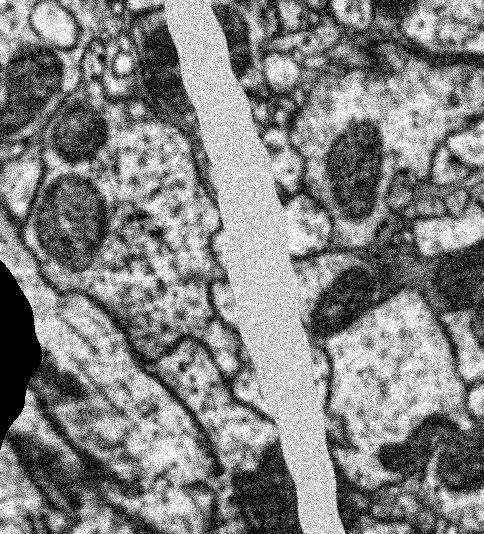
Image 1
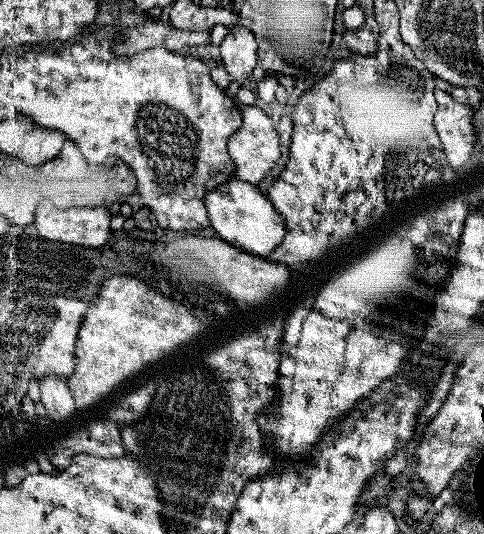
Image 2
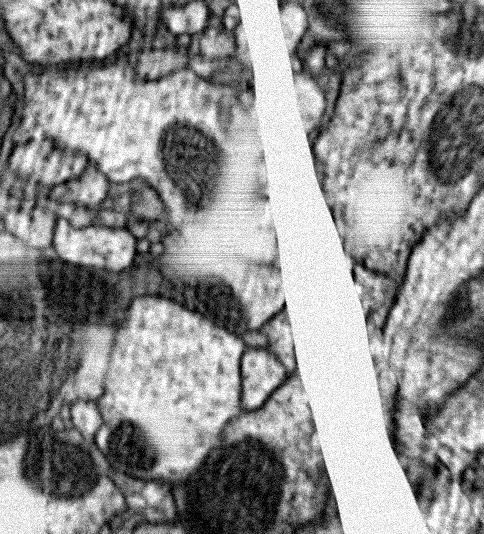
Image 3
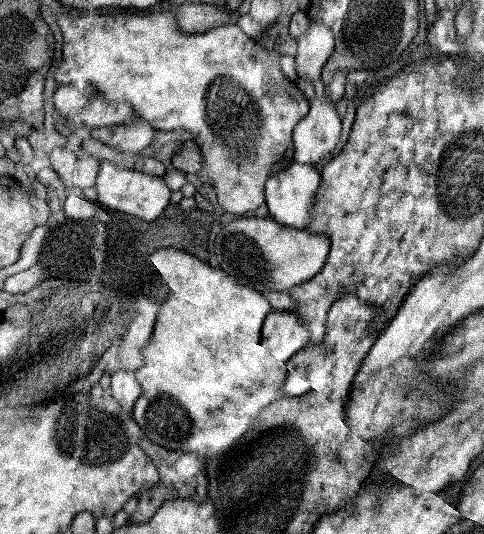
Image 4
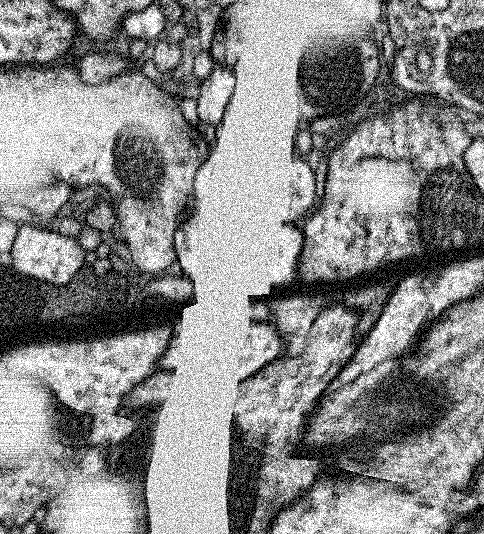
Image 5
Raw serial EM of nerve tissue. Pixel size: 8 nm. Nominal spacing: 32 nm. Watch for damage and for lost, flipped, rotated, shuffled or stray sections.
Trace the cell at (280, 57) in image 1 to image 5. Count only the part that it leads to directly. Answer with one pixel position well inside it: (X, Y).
(217, 92)

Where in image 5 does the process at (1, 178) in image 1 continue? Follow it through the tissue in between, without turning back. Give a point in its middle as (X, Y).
(482, 160)

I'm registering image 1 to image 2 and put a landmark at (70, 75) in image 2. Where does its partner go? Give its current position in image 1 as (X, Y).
(434, 87)

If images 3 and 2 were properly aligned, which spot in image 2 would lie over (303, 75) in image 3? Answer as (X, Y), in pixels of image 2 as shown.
(256, 111)

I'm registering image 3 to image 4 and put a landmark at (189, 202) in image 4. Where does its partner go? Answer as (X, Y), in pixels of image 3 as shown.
(158, 250)

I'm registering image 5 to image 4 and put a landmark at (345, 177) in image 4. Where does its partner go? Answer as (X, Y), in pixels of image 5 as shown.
(328, 231)

